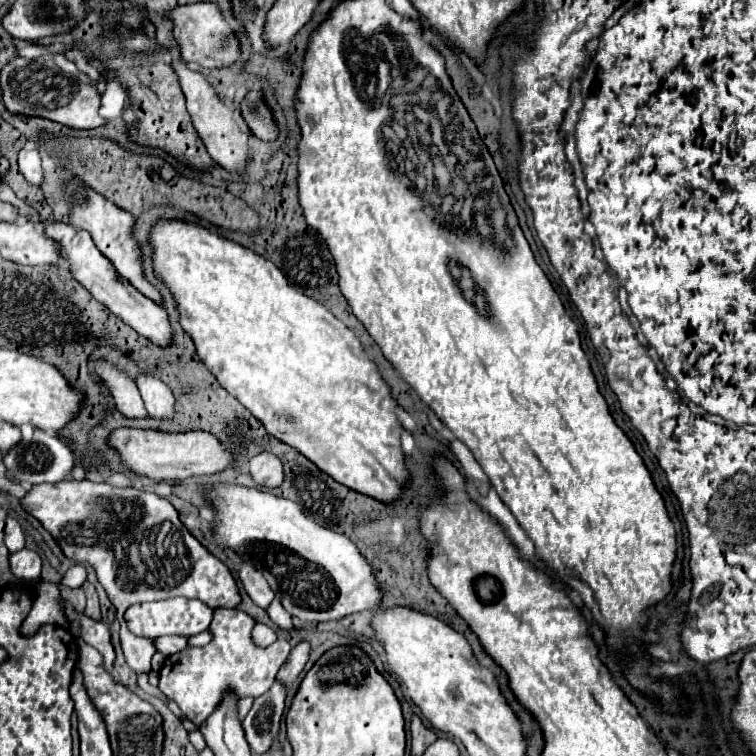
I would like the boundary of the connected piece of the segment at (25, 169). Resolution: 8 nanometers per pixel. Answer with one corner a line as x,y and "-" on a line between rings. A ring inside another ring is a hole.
26,146
20,150
18,154
18,166
20,166
20,172
24,174
24,178
30,182
30,184
40,184
42,182
42,166
40,166
40,154
34,146

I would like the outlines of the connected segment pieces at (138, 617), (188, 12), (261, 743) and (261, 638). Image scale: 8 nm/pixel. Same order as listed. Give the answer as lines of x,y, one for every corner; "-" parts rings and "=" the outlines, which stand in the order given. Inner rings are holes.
168,598
160,602
148,604
134,604
126,612
128,628
140,636
166,636
166,634
180,634
180,636
194,636
204,632
212,622
212,608
198,600
188,598
=
198,2
188,6
178,6
170,12
174,24
178,24
178,40
182,40
182,58
190,64
200,64
204,68
226,68
238,62
240,44
230,28
230,24
222,18
220,8
210,2
=
274,682
268,692
254,700
248,716
244,718
242,726
254,754
266,754
274,738
278,738
282,714
286,708
286,694
286,686
282,682
=
256,623
252,636
254,636
254,642
256,642
258,646
268,646
270,642
274,642
274,640
278,638
276,632
274,632
270,626
262,623

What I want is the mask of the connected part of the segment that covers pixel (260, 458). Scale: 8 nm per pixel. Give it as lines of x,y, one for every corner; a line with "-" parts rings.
260,452
250,460
250,474
256,484
266,488
278,488
284,482
282,462
270,452

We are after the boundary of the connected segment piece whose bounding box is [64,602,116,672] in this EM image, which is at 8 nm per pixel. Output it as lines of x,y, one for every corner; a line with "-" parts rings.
64,602
64,608
66,608
68,622
72,622
72,620
80,622
80,638
86,640
90,646
94,646
104,656
104,668
108,672
112,672
112,664
114,664
114,658
116,658
116,652
114,652
114,646
110,642
108,624
90,620
88,616
74,612
74,608
70,604
66,604
66,602

